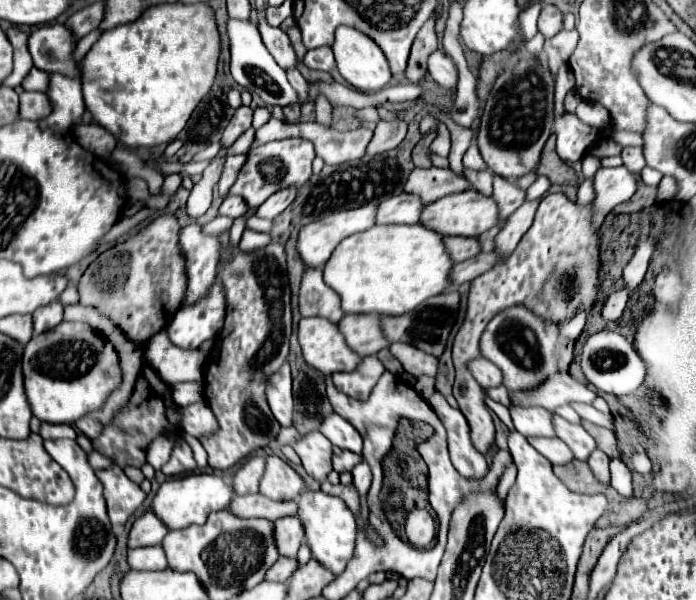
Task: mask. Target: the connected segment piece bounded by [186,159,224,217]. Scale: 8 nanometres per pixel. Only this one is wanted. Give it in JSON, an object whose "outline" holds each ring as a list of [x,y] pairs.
{"outline":[[[224,159],[212,161],[208,165],[208,169],[204,171],[202,179],[190,191],[190,197],[188,197],[188,203],[186,203],[186,211],[188,211],[190,217],[200,217],[200,215],[204,215],[208,211],[208,207],[212,203],[212,189],[220,179],[222,163],[224,163]]]}

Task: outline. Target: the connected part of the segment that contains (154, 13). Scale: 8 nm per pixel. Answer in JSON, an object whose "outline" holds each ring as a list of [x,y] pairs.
{"outline":[[[166,3],[146,9],[138,21],[102,33],[84,57],[82,91],[94,119],[130,147],[170,143],[216,79],[220,57],[216,13],[208,3]]]}

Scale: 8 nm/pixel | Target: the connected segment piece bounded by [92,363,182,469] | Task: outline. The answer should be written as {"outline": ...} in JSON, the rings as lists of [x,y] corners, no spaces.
{"outline":[[[142,363],[126,409],[122,409],[122,413],[118,413],[118,417],[114,417],[114,421],[110,421],[110,425],[104,427],[102,437],[92,439],[92,447],[94,451],[106,455],[114,465],[122,469],[126,465],[142,467],[146,463],[146,449],[152,443],[152,439],[166,431],[168,423],[180,427],[180,419],[180,407],[172,401],[172,387],[164,385],[164,381],[158,377],[152,365]]]}

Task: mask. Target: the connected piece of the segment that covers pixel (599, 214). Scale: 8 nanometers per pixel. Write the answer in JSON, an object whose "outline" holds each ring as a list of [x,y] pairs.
{"outline":[[[620,165],[614,169],[600,167],[598,173],[592,177],[592,185],[596,191],[596,199],[592,201],[592,227],[598,231],[602,227],[604,217],[620,203],[628,201],[636,191],[636,179],[632,173]]]}

